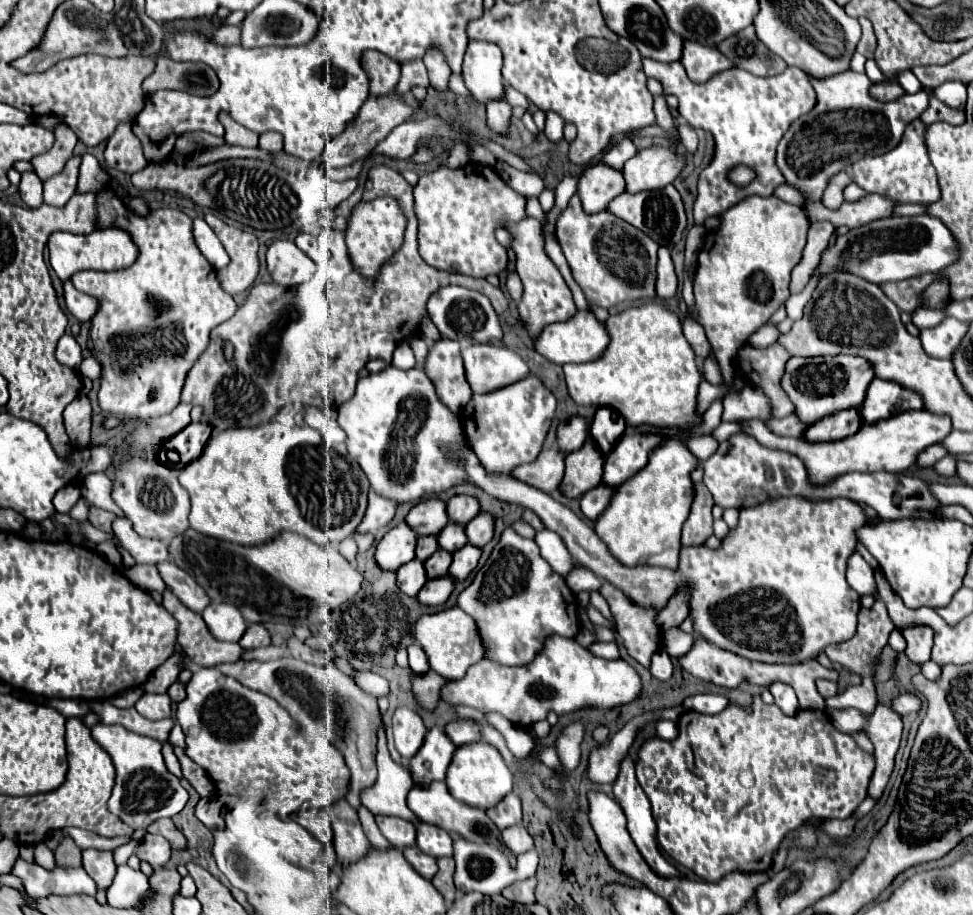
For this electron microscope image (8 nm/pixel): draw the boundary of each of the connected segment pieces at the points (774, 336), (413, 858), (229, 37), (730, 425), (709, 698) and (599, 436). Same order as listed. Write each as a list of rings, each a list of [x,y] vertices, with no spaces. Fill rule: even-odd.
[[[767,323],[749,337],[748,343],[754,347],[768,347],[777,341],[779,335],[776,325]]]
[[[412,845],[412,847],[404,847],[402,849],[402,855],[406,857],[406,861],[424,877],[424,879],[430,879],[430,877],[434,877],[434,873],[438,871],[438,865],[436,865],[436,859],[434,857],[430,857],[430,855],[426,855],[426,853],[422,853],[416,845]]]
[[[222,25],[212,35],[212,39],[220,41],[220,43],[226,43],[226,45],[238,45],[240,43],[240,27],[236,27],[236,25]]]
[[[722,421],[714,431],[712,435],[718,439],[718,441],[724,441],[728,435],[734,435],[734,433],[740,433],[742,431],[742,425],[738,421]]]
[[[692,695],[686,697],[686,709],[698,711],[698,713],[706,713],[706,715],[714,715],[720,713],[728,707],[728,699],[724,695]]]
[[[600,407],[590,425],[590,435],[598,443],[600,451],[608,453],[618,443],[624,429],[626,429],[626,421],[622,419],[622,415],[616,409]]]

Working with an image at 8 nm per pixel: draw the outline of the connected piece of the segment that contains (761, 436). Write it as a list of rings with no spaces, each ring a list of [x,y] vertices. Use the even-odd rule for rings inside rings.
[[[908,409],[904,413],[888,417],[886,421],[878,421],[874,425],[864,425],[852,437],[846,437],[840,441],[828,441],[828,443],[810,443],[806,439],[780,437],[780,435],[774,435],[760,419],[744,421],[744,433],[756,437],[762,445],[772,447],[772,449],[790,451],[790,453],[796,453],[798,457],[802,457],[802,461],[810,473],[810,481],[814,485],[830,483],[832,479],[836,479],[848,471],[902,473],[916,463],[918,455],[924,449],[928,449],[930,445],[942,443],[950,431],[952,431],[952,423],[950,423],[948,415],[936,415],[926,409],[920,409],[920,411]]]

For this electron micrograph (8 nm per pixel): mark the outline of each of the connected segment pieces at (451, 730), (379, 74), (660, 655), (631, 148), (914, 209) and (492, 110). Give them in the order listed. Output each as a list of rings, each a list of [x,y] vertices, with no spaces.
[[[458,719],[448,723],[446,733],[450,735],[456,747],[472,743],[472,741],[480,741],[480,725],[478,721],[472,721],[472,719]]]
[[[366,51],[362,55],[362,67],[370,79],[370,95],[388,93],[400,79],[400,63],[380,51]]]
[[[660,649],[654,657],[652,657],[652,665],[650,665],[650,673],[660,679],[660,681],[668,681],[672,677],[672,661],[670,661],[670,655]]]
[[[622,139],[620,143],[616,143],[612,149],[608,149],[606,153],[604,153],[604,163],[606,165],[610,165],[610,167],[614,167],[614,169],[622,169],[624,167],[624,163],[630,159],[630,157],[634,157],[638,153],[638,149],[636,149],[636,145],[632,143],[632,139]]]
[[[898,205],[894,207],[894,215],[920,215],[928,213],[930,205]]]
[[[490,101],[490,105],[486,105],[486,123],[496,135],[502,137],[508,135],[510,117],[512,117],[512,107],[506,101]]]

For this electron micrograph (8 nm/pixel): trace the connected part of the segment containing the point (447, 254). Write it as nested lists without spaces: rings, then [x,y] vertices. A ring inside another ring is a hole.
[[[468,163],[458,169],[440,167],[422,175],[414,187],[414,207],[420,223],[420,253],[434,269],[468,277],[498,275],[508,269],[506,249],[496,241],[494,231],[504,221],[510,223],[526,217],[526,197],[502,181],[492,167]]]

